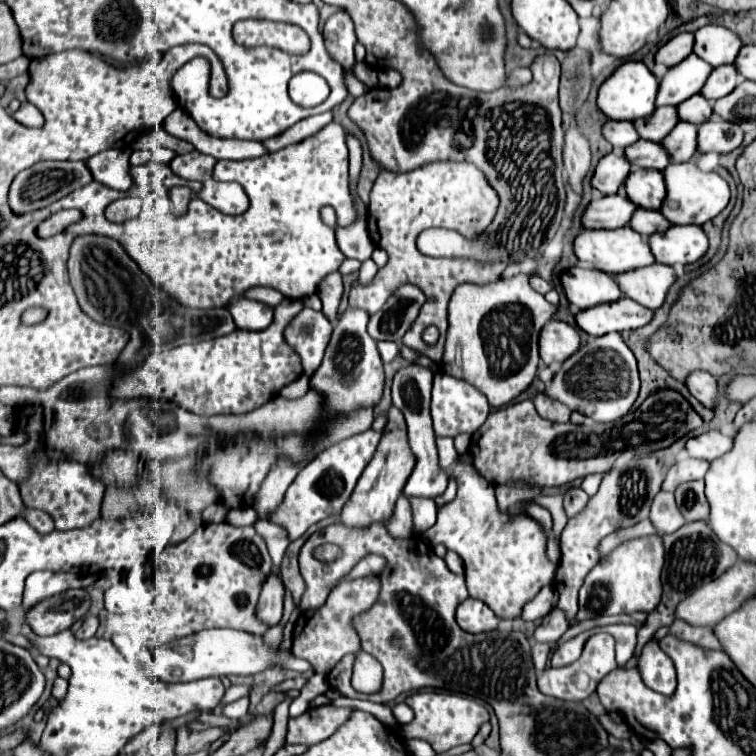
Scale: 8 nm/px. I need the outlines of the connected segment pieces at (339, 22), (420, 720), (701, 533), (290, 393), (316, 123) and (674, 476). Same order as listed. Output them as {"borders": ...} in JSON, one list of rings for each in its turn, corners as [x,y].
{"borders":[[[[339,11],[339,13],[331,15],[325,23],[323,33],[325,33],[323,39],[325,39],[325,47],[327,47],[329,55],[335,61],[339,61],[345,69],[353,67],[355,65],[353,49],[355,49],[357,37],[355,37],[351,17],[345,11]]],[[[435,691],[415,693],[407,697],[405,703],[415,711],[415,719],[403,725],[403,737],[405,739],[425,739],[435,749],[437,755],[443,755],[457,745],[471,743],[481,723],[490,719],[487,709],[480,700],[459,695],[459,693],[437,693]]],[[[705,521],[685,523],[675,533],[663,535],[663,545],[665,545],[665,567],[661,571],[663,597],[661,597],[661,603],[647,615],[645,625],[639,629],[639,643],[635,649],[635,657],[641,655],[643,645],[653,639],[657,629],[673,623],[673,611],[675,611],[679,601],[683,601],[689,593],[693,593],[697,589],[697,585],[705,585],[713,579],[721,577],[721,573],[725,573],[729,567],[733,567],[737,563],[735,551],[729,545],[721,543],[713,535],[713,531],[709,529],[709,525]]],[[[301,375],[297,381],[285,385],[285,389],[281,389],[279,395],[281,395],[283,399],[299,399],[299,397],[303,397],[307,391],[309,391],[309,379],[307,379],[305,375]]],[[[325,111],[321,115],[313,115],[313,117],[305,119],[305,121],[299,121],[289,131],[285,131],[285,133],[269,139],[269,141],[263,141],[263,145],[267,145],[269,151],[279,151],[279,149],[283,149],[283,147],[287,147],[291,143],[297,143],[297,141],[307,139],[309,135],[317,133],[319,129],[323,129],[331,121],[333,121],[333,111]]],[[[687,459],[687,461],[679,461],[675,463],[665,481],[663,481],[663,491],[675,491],[675,487],[679,483],[685,483],[685,481],[697,481],[697,479],[703,479],[705,473],[709,469],[709,463],[707,461],[701,461],[701,459]]]]}

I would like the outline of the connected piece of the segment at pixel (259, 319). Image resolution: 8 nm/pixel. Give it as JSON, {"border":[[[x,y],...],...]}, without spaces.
{"border":[[[235,297],[233,301],[229,301],[227,309],[233,315],[233,321],[239,329],[261,331],[273,321],[273,309],[255,299]]]}

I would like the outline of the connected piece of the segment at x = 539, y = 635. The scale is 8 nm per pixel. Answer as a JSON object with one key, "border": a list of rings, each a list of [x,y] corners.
{"border":[[[551,609],[545,617],[543,623],[535,629],[533,633],[533,641],[537,643],[557,643],[561,639],[561,635],[567,631],[569,621],[565,619],[561,609]]]}

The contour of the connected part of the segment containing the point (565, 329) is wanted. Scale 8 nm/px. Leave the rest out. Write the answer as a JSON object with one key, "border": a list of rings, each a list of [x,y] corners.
{"border":[[[551,321],[543,327],[539,337],[539,353],[545,365],[551,365],[553,361],[563,363],[579,349],[579,345],[579,331],[563,321]]]}

